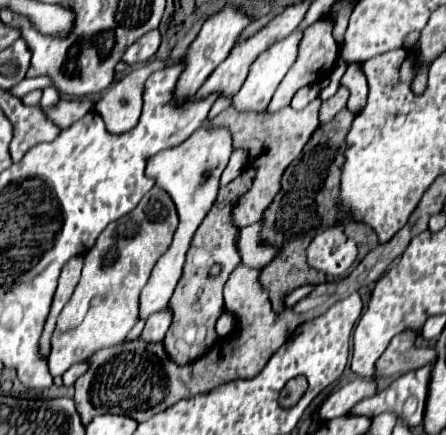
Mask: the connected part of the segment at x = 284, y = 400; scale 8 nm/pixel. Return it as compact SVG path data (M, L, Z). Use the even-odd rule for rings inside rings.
M298 376L289 380L286 386L282 389L279 396L279 404L283 408L290 408L296 404L300 398L303 396L304 392L308 387L307 380L304 376Z

